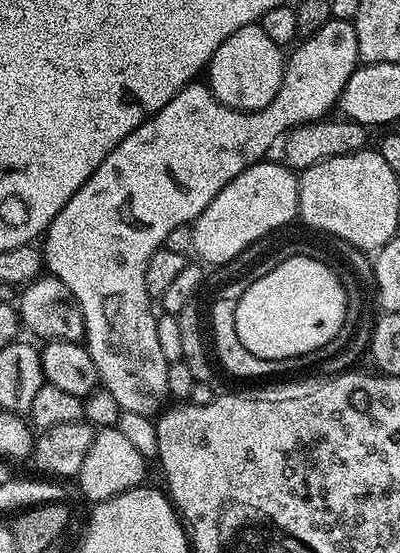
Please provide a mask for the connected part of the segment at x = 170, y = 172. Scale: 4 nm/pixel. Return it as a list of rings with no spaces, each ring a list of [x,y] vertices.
[[[330,19],[327,24],[320,26],[320,30],[316,30],[316,34],[305,37],[294,50],[295,52],[291,56],[289,53],[285,57],[286,69],[280,82],[280,90],[276,90],[276,98],[272,98],[272,102],[268,102],[268,106],[264,106],[259,112],[238,112],[235,108],[224,106],[217,100],[205,83],[191,82],[187,84],[180,90],[180,94],[176,94],[176,98],[172,98],[172,102],[168,102],[168,106],[164,106],[159,112],[147,116],[139,128],[132,130],[132,134],[128,134],[128,138],[121,140],[111,150],[108,158],[104,158],[104,162],[100,162],[100,166],[96,166],[92,178],[88,178],[88,182],[84,182],[84,186],[80,186],[80,190],[76,190],[76,194],[72,194],[72,198],[68,198],[64,210],[60,210],[60,214],[56,214],[56,218],[44,233],[44,241],[46,240],[46,248],[44,247],[45,267],[48,269],[49,275],[60,278],[60,282],[64,282],[64,286],[68,286],[68,290],[72,290],[84,318],[84,326],[86,327],[84,343],[86,349],[92,354],[92,362],[96,362],[101,387],[106,388],[108,394],[112,394],[112,398],[116,398],[116,402],[120,402],[123,412],[144,414],[151,418],[157,417],[167,403],[165,400],[168,400],[170,396],[168,361],[164,358],[164,353],[160,351],[160,338],[156,334],[158,316],[156,311],[154,312],[153,306],[150,305],[153,304],[152,298],[144,286],[144,270],[148,270],[148,258],[152,258],[152,254],[156,254],[156,250],[165,245],[168,234],[172,234],[172,230],[176,230],[176,226],[181,224],[193,225],[194,221],[198,219],[198,215],[208,206],[208,202],[212,202],[212,198],[216,198],[216,194],[220,194],[220,190],[224,190],[224,186],[228,186],[228,182],[232,182],[232,178],[236,178],[236,174],[248,170],[254,164],[265,161],[267,159],[266,151],[274,143],[277,142],[278,144],[294,128],[309,125],[314,121],[321,121],[327,115],[325,112],[337,105],[348,78],[352,78],[352,74],[360,66],[356,30],[353,23],[348,20]]]

